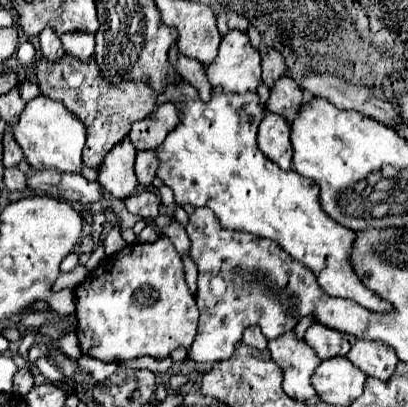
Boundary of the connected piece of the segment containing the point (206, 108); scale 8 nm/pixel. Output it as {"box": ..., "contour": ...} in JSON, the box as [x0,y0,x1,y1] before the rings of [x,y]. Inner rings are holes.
{"box":[155,79,391,311],"contour":[[[181,79],[175,85],[169,83],[163,93],[157,96],[156,109],[163,103],[173,103],[179,109],[181,121],[155,151],[159,159],[157,177],[173,189],[177,205],[191,203],[195,207],[209,207],[227,229],[241,229],[279,243],[285,253],[289,253],[297,261],[303,261],[313,271],[327,295],[351,299],[371,311],[391,309],[391,305],[383,303],[383,299],[377,299],[373,291],[363,287],[363,283],[359,283],[359,277],[351,271],[347,251],[351,251],[351,239],[355,239],[355,233],[339,227],[339,223],[327,219],[327,215],[319,211],[319,187],[315,187],[311,179],[303,179],[295,171],[283,171],[275,167],[275,163],[271,163],[257,147],[257,127],[265,117],[265,105],[261,105],[257,93],[227,95],[223,93],[223,89],[213,87],[211,101],[203,103],[195,87]]]}

